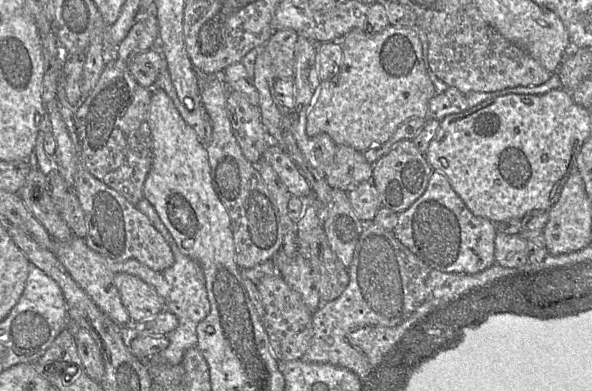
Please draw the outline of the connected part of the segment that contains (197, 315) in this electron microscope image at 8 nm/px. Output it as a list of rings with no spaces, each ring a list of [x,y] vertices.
[[[143,197],[136,206],[148,217],[158,232],[160,232],[169,244],[174,255],[173,265],[165,269],[162,273],[170,286],[170,293],[166,300],[166,310],[172,312],[177,317],[178,326],[167,335],[169,345],[158,354],[157,358],[171,365],[181,364],[186,351],[197,347],[197,326],[210,312],[211,305],[207,294],[204,272],[196,260],[180,252],[176,242],[159,218],[156,210],[145,197]]]

